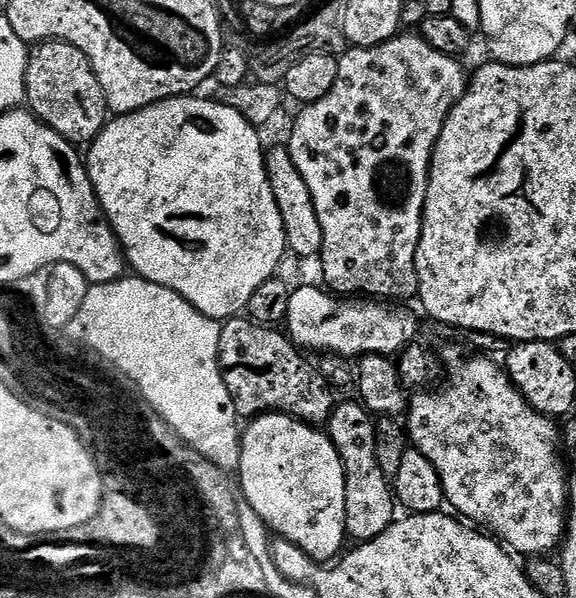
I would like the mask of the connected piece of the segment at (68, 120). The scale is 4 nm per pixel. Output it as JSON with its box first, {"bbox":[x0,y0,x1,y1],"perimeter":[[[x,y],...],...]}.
{"bbox":[28,40,110,142],"perimeter":[[[50,40],[39,45],[31,57],[30,75],[28,78],[29,101],[41,104],[48,111],[47,124],[56,132],[67,136],[73,142],[80,140],[95,141],[105,124],[110,119],[110,109],[108,107],[108,96],[104,93],[104,88],[100,84],[100,75],[96,73],[96,67],[92,65],[92,60],[84,52],[83,48],[77,44],[69,44],[67,40]]]}

